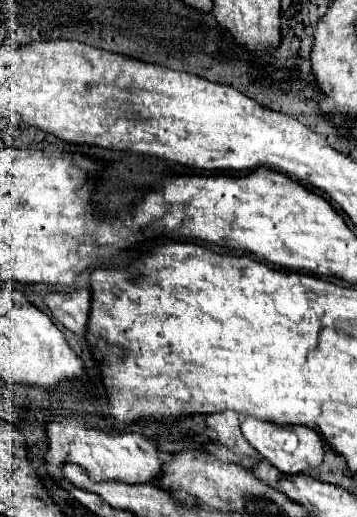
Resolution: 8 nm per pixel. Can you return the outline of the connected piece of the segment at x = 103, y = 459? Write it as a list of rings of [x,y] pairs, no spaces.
[[[77,416],[63,418],[65,422],[51,422],[47,424],[47,434],[51,438],[51,452],[45,454],[45,462],[75,462],[85,472],[89,472],[91,480],[103,482],[117,480],[129,484],[147,484],[157,482],[161,478],[161,462],[157,456],[157,448],[153,442],[139,434],[105,434],[91,426],[77,424]]]

